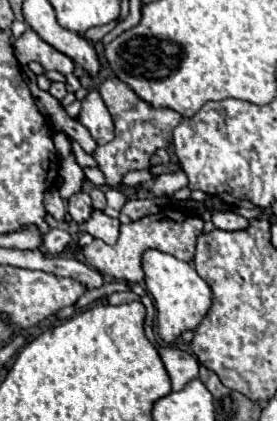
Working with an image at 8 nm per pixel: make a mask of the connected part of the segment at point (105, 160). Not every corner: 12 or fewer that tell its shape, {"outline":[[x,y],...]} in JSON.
{"outline":[[119,78],[99,86],[115,140],[93,158],[109,186],[145,170],[183,120]]}

